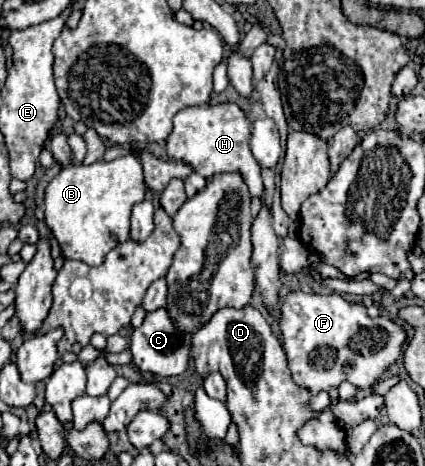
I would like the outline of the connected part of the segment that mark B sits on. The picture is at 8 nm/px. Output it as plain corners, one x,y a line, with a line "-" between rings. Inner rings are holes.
123,155
109,163
63,167
45,191
45,223
55,235
63,257
93,267
101,265
109,249
129,239
131,207
145,199
145,189
143,169
135,155

